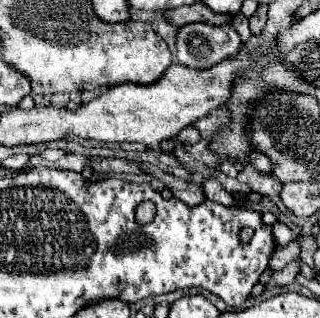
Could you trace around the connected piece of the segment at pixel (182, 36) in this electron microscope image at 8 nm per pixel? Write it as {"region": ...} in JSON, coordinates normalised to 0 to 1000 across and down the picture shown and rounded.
{"region":[[[594,72],[556,91],[556,192],[600,217],[656,217],[663,204],[738,173],[750,160],[750,116],[725,79],[650,79],[650,72]]]}

